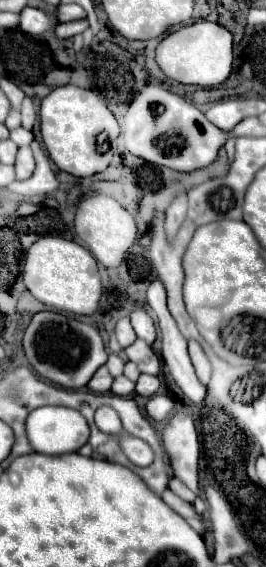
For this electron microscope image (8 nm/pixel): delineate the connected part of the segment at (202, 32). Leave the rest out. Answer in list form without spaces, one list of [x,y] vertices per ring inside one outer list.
[[[205,20],[183,26],[163,38],[157,48],[157,64],[169,78],[181,84],[197,84],[205,88],[219,86],[229,78],[233,68],[233,34],[217,22]]]

